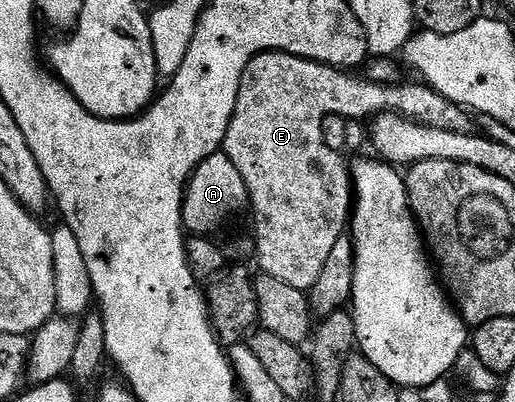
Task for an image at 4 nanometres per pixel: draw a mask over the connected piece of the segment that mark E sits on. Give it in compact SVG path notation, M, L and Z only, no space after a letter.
M260 52L258 56L254 56L252 60L244 65L241 81L239 82L239 94L235 102L235 114L231 118L231 126L227 126L223 151L235 164L236 169L239 170L239 174L242 175L246 183L246 190L249 192L249 204L251 205L251 211L253 210L253 228L257 231L257 236L255 235L255 260L261 263L259 268L262 273L277 278L282 282L287 282L296 290L308 293L309 289L315 286L315 282L319 282L319 274L323 271L323 266L326 264L328 256L331 255L335 242L339 242L339 238L346 235L347 225L351 220L351 209L355 203L355 193L351 183L351 168L347 160L345 164L344 159L346 157L342 153L331 150L324 142L323 120L325 116L341 115L346 118L366 116L366 118L369 118L383 106L386 112L398 112L400 116L406 116L408 120L426 124L435 130L451 130L455 134L474 134L475 120L469 109L461 108L455 102L443 98L443 94L439 94L424 82L416 83L406 84L406 82L401 82L396 86L373 84L372 81L362 78L360 75L357 77L357 74L350 74L348 71L333 68L329 64L317 64L314 60L304 60L298 56L292 56L290 52Z

